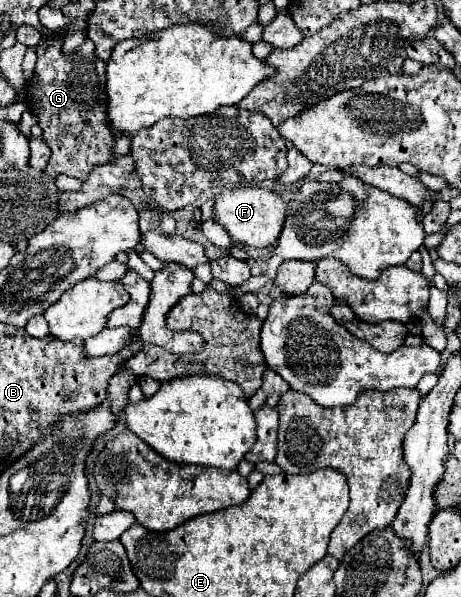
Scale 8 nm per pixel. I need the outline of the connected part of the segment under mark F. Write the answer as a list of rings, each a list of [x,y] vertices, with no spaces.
[[[234,188],[224,190],[216,196],[214,202],[214,222],[220,224],[232,238],[234,244],[254,246],[254,248],[268,248],[276,242],[280,228],[286,218],[286,206],[278,194],[268,188]]]

